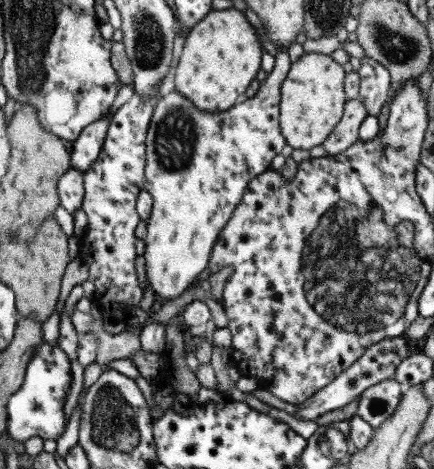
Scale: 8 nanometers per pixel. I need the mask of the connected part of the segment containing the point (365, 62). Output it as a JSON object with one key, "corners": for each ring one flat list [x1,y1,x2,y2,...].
{"corners":[[369,57,361,59,360,93,359,100,363,102,368,114,377,116,387,100,390,85,390,72,379,64,376,60]]}

